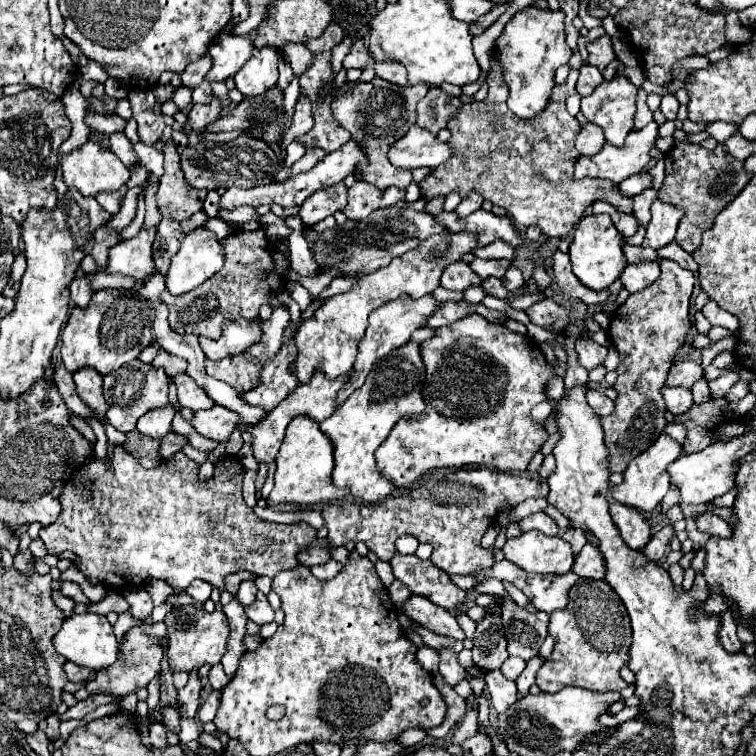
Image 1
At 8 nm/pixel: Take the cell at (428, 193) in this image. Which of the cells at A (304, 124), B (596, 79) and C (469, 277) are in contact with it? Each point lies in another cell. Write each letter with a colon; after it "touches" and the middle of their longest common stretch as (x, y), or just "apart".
A: apart
B: touches (576, 81)
C: apart

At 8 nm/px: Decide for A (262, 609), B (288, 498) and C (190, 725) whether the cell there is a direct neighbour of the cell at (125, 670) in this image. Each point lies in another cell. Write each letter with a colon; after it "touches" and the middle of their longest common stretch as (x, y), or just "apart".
A: apart
B: apart
C: apart

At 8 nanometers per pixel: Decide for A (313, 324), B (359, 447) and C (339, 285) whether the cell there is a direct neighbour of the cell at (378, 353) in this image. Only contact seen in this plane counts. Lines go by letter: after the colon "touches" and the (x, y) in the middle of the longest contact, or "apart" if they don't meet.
A: touches (369, 319)
B: touches (370, 371)
C: apart

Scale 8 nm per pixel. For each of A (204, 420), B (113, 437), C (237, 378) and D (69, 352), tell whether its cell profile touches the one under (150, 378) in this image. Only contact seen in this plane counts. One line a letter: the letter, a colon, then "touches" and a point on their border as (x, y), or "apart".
A: apart
B: touches (116, 428)
C: apart
D: touches (120, 366)

